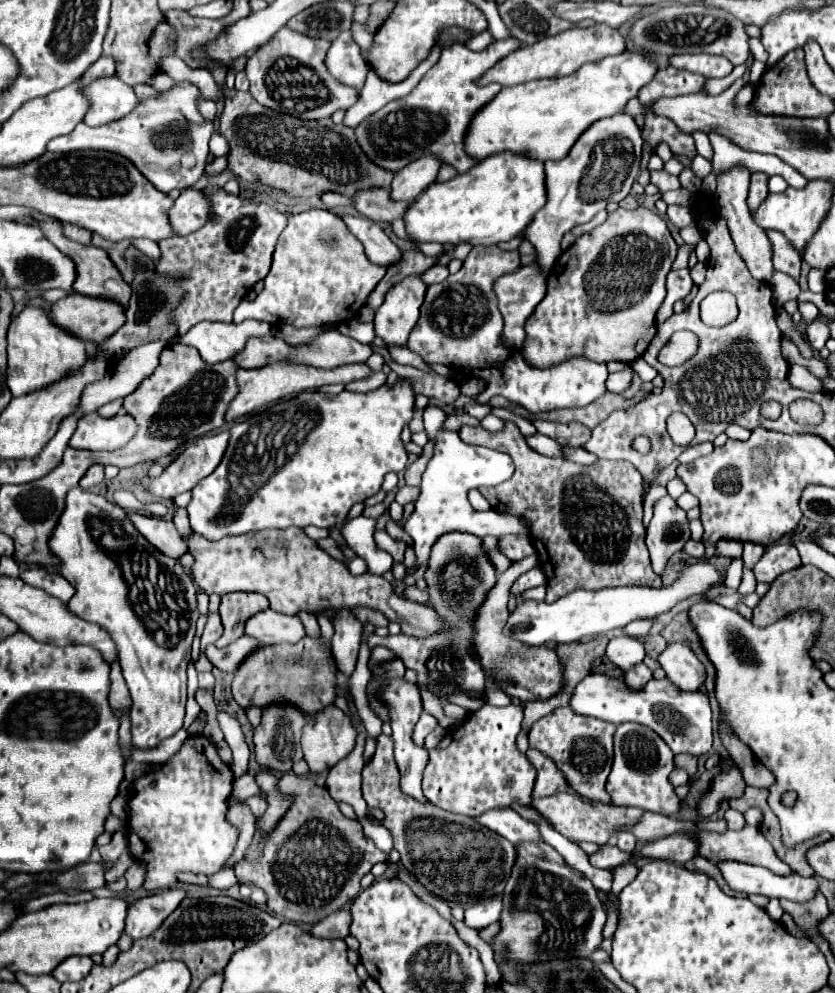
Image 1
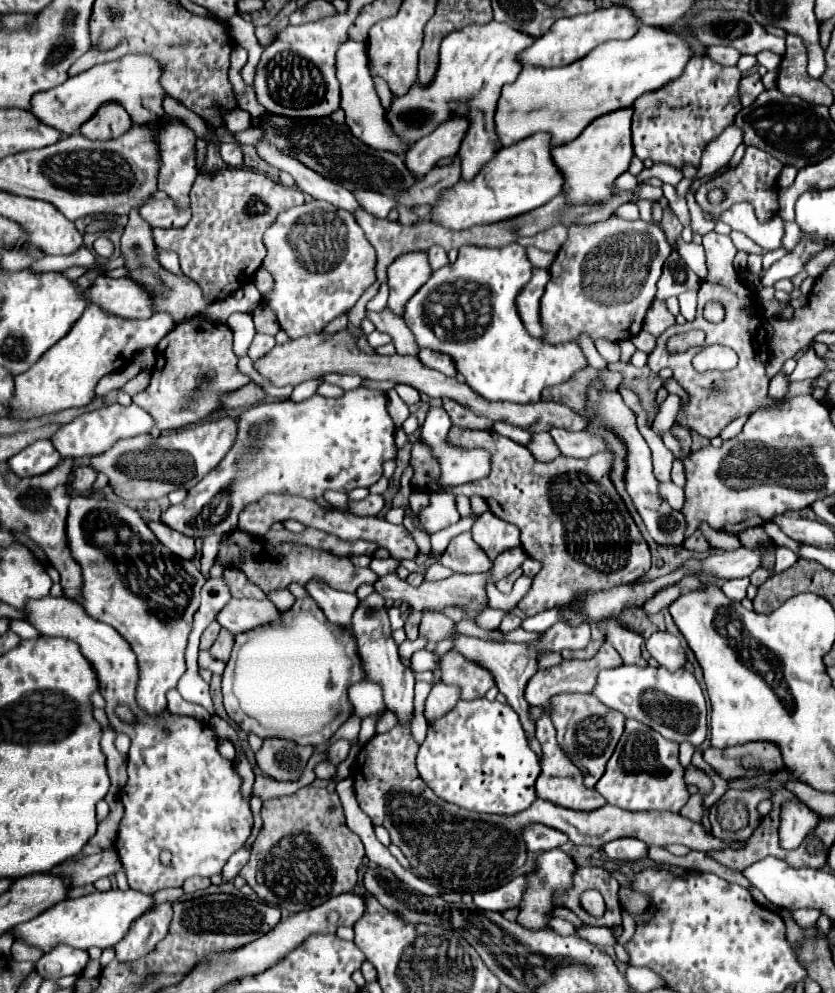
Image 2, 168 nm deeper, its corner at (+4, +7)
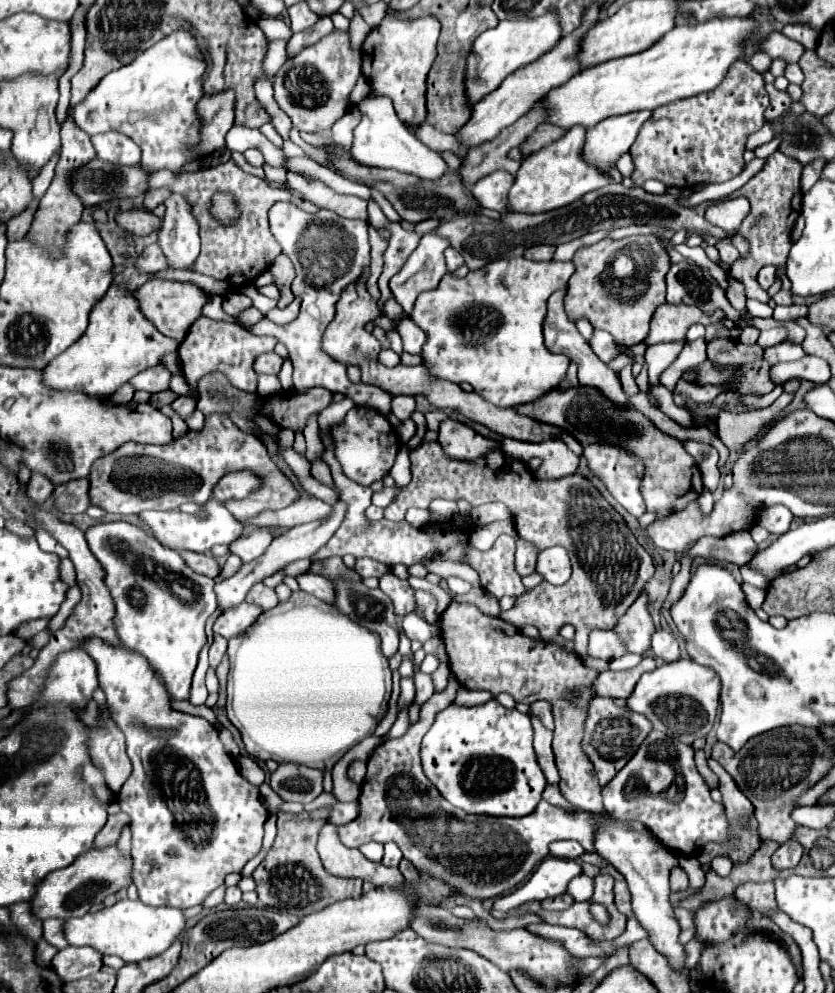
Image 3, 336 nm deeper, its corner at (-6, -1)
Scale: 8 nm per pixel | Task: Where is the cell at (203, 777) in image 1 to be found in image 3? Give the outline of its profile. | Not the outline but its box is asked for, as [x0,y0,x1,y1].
[82,640,270,910]

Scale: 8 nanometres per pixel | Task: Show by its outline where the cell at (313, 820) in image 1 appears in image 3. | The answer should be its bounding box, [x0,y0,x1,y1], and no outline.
[252,808,362,918]

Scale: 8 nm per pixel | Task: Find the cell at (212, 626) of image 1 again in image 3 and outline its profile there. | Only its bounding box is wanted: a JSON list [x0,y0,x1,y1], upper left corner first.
[210,636,228,668]

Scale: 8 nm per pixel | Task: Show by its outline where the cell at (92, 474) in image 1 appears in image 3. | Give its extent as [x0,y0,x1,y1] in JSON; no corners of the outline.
[54,478,90,514]

